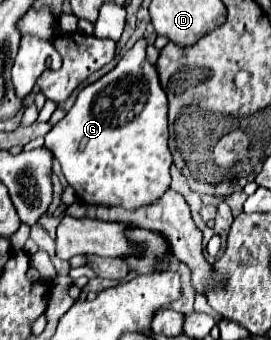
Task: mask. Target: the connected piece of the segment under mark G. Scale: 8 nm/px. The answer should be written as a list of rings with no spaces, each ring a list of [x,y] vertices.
[[[139,39],[115,65],[115,69],[81,89],[71,111],[45,135],[45,147],[51,149],[61,163],[67,183],[75,189],[81,203],[139,209],[163,197],[171,185],[169,169],[173,165],[169,149],[167,95],[159,85],[155,67],[145,59],[145,39]]]

